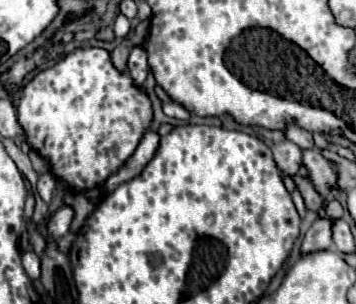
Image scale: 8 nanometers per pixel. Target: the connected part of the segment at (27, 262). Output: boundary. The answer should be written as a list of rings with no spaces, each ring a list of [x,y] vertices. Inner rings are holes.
[[[33,251],[23,253],[23,267],[31,279],[39,277],[39,265],[41,265],[41,259]]]

